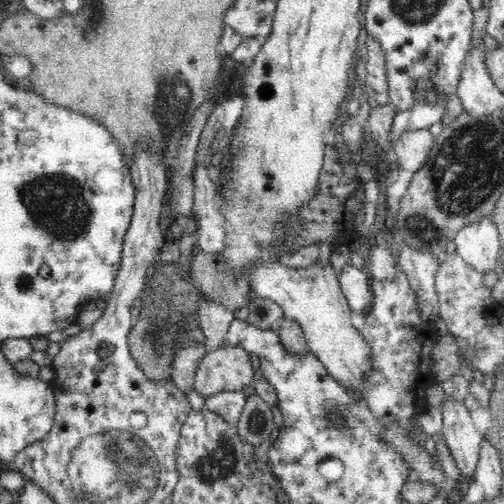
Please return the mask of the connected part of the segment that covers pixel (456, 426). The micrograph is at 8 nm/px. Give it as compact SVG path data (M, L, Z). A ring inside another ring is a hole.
M448 397L442 405L444 423L442 433L461 474L473 478L483 436L474 427L464 402Z

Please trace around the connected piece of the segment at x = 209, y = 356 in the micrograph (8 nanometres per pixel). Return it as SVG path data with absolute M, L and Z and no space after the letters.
M220 346L208 351L198 365L193 388L204 398L218 392L242 390L244 386L253 385L254 368L246 350L240 346Z

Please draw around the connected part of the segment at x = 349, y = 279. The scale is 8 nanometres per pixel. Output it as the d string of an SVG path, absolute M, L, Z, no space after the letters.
M351 263L340 272L339 284L352 312L365 314L372 298L370 273Z

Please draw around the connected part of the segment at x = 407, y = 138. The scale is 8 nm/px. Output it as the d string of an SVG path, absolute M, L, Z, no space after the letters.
M429 128L409 130L400 135L395 142L396 164L404 170L416 172L424 166L435 144Z

